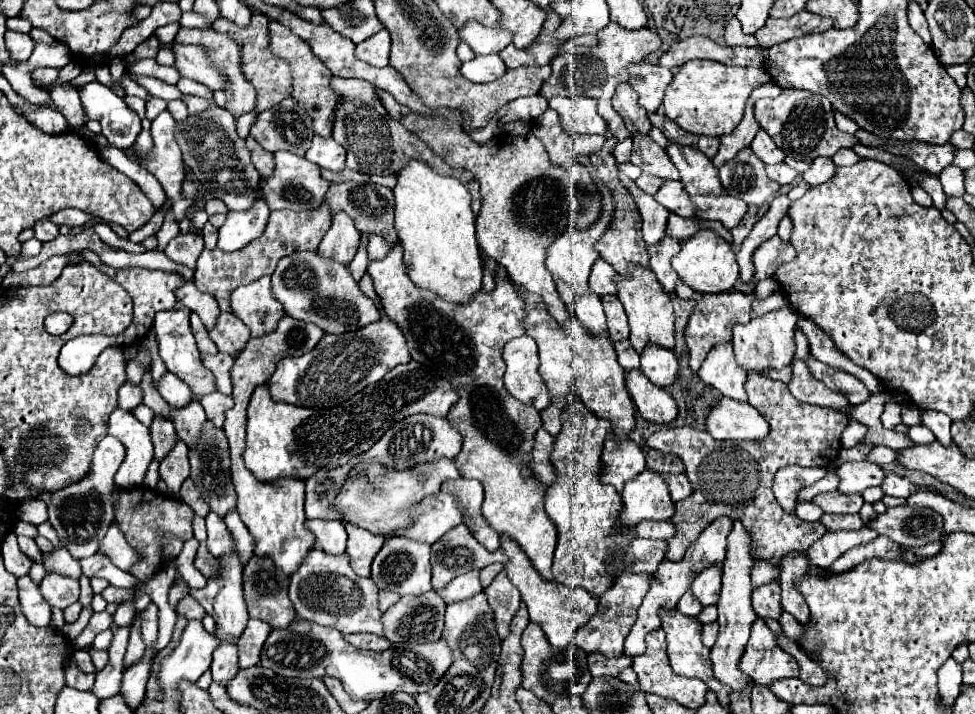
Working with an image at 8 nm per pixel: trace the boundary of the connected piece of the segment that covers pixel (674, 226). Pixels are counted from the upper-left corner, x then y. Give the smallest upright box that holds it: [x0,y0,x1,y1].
[667,214,733,244]

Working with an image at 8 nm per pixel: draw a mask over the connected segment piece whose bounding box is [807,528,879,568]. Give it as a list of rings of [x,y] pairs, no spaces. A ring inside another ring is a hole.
[[[861,528],[855,532],[827,532],[823,538],[819,538],[809,550],[807,550],[807,558],[811,564],[817,564],[821,568],[829,568],[841,554],[845,554],[847,550],[851,550],[853,546],[859,544],[869,544],[871,540],[875,540],[879,534],[871,528]]]

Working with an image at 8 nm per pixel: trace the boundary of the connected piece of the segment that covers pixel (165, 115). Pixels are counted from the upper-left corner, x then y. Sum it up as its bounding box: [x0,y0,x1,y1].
[141,110,193,220]

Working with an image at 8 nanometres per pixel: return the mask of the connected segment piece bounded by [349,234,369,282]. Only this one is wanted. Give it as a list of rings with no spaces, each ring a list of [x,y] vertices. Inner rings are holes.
[[[363,234],[363,236],[361,236],[361,246],[359,246],[359,252],[355,254],[353,262],[349,264],[349,272],[351,272],[351,276],[353,276],[357,282],[361,280],[361,276],[365,274],[367,264],[369,264],[369,262],[365,262],[365,244],[367,244],[367,238],[369,238],[369,234]]]

